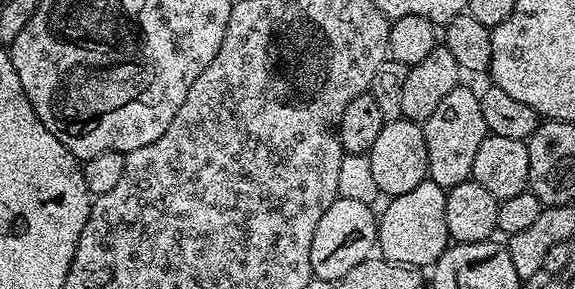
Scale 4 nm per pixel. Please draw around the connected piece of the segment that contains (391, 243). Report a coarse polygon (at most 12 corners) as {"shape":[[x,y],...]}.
{"shape":[[425,180],[378,215],[388,262],[430,268],[447,250],[447,191]]}

